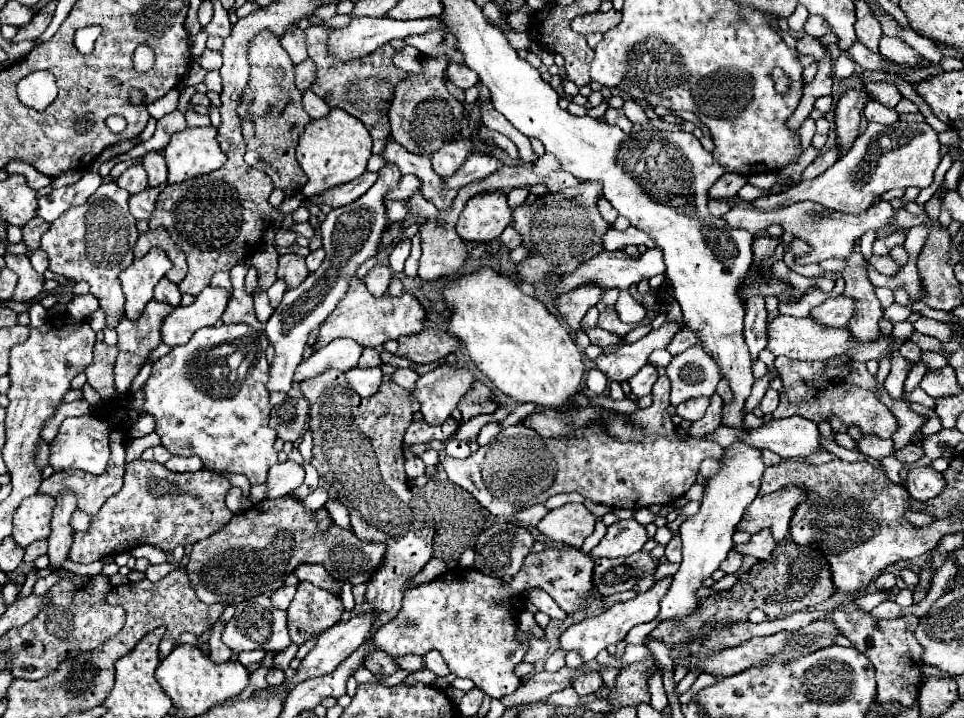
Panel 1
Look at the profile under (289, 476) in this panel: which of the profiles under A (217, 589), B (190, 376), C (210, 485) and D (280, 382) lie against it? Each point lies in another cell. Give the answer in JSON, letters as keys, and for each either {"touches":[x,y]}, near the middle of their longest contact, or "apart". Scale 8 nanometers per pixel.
{"A":{"touches":[278,496]},"B":{"touches":[268,471]},"C":"apart","D":"apart"}

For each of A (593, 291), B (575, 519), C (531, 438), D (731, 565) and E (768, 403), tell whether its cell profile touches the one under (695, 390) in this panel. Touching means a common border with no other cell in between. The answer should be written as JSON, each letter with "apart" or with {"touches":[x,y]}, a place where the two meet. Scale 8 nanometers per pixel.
{"A":"apart","B":"apart","C":{"touches":[669,387]},"D":"apart","E":"apart"}

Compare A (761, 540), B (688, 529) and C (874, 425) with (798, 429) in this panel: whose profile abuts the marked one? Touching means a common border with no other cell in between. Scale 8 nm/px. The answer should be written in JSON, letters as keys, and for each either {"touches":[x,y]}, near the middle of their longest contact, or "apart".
{"A":"apart","B":{"touches":[743,443]},"C":{"touches":[797,415]}}

